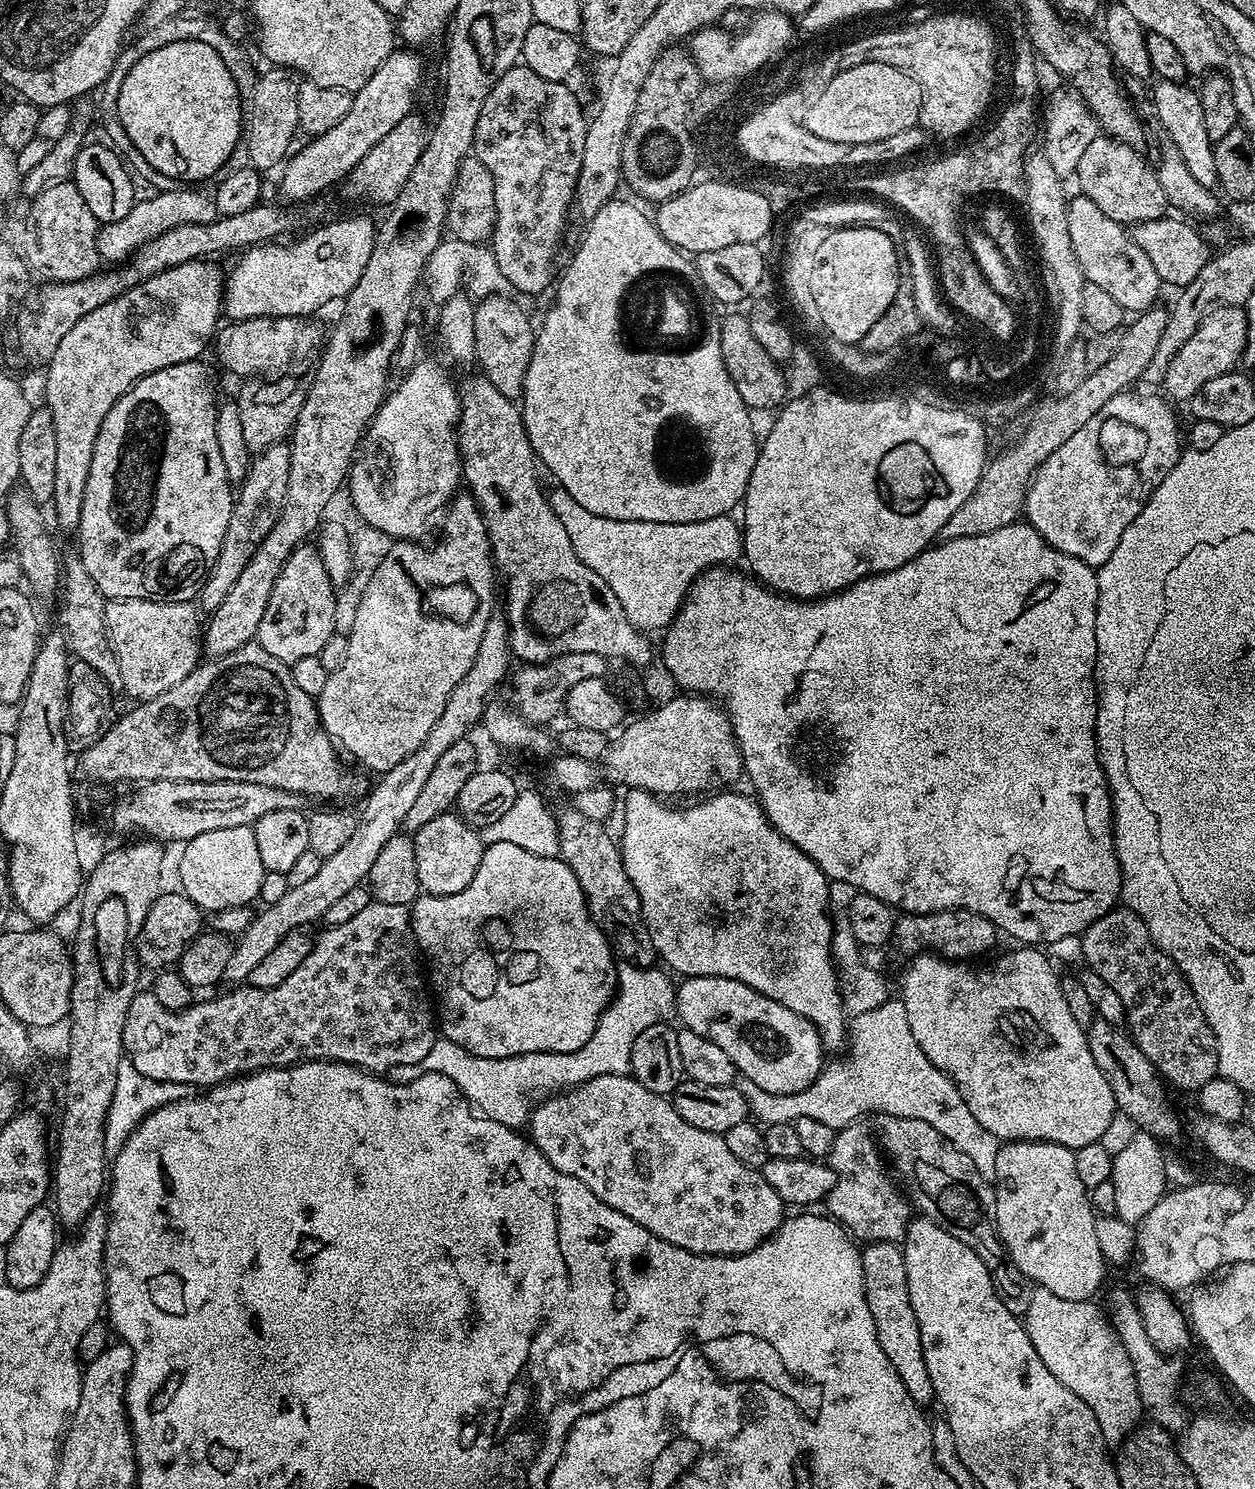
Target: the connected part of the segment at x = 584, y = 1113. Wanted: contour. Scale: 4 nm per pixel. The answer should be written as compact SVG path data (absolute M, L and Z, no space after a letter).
M602 1074L598 1078L590 1078L586 1083L563 1091L561 1094L552 1094L541 1100L544 1101L537 1108L535 1105L531 1109L526 1128L530 1133L532 1143L547 1158L550 1166L554 1166L562 1174L570 1174L570 1178L578 1178L578 1182L582 1182L582 1186L590 1186L593 1194L602 1202L606 1202L606 1206L618 1210L618 1214L626 1214L626 1218L638 1222L638 1226L650 1230L650 1234L654 1234L682 1250L693 1252L699 1256L741 1256L754 1250L764 1240L769 1240L786 1219L786 1205L782 1202L782 1198L778 1198L778 1194L774 1194L770 1182L766 1182L763 1171L750 1166L742 1166L742 1162L738 1162L738 1158L734 1158L734 1154L730 1154L730 1149L726 1146L721 1133L697 1130L695 1126L690 1126L690 1122L685 1122L678 1115L678 1110L674 1110L669 1097L659 1096L646 1090L646 1086L639 1084L630 1074L622 1076Z

